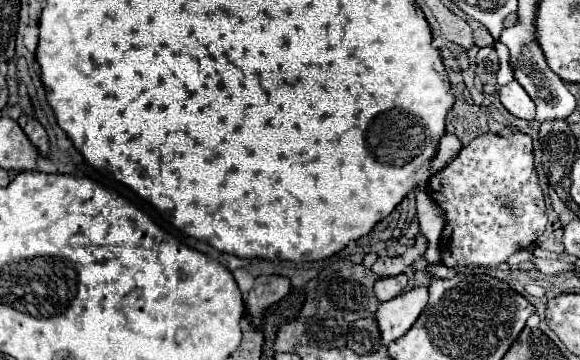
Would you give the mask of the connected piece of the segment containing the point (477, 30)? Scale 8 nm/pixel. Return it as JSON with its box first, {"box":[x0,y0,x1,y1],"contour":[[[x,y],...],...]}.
{"box":[466,18,494,48],"contour":[[[468,18],[466,22],[472,24],[472,30],[474,30],[474,44],[476,44],[478,48],[484,48],[484,46],[492,46],[492,44],[494,44],[494,38],[490,36],[490,32],[488,32],[482,24],[478,24],[474,18]]]}

